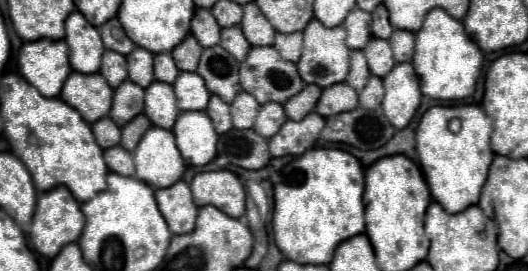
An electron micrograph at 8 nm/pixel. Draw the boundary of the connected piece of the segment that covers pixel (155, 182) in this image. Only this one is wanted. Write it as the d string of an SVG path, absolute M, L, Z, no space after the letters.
M150 127L138 149L132 153L136 177L152 189L166 189L182 179L186 163L178 153L174 133L168 129Z

